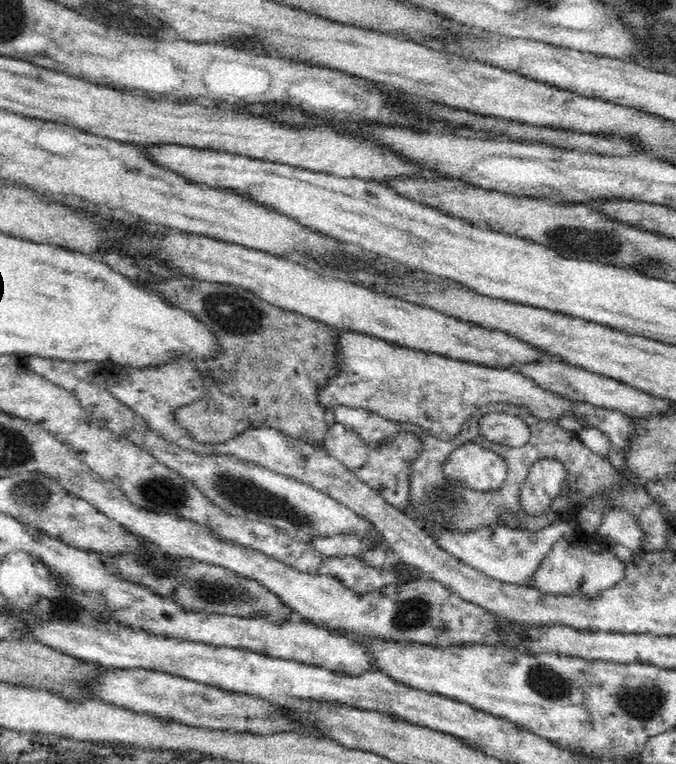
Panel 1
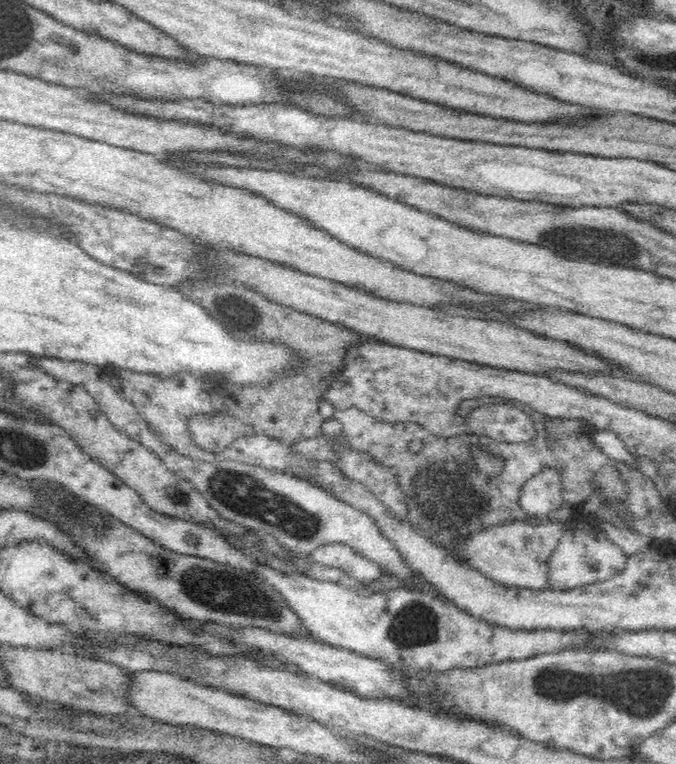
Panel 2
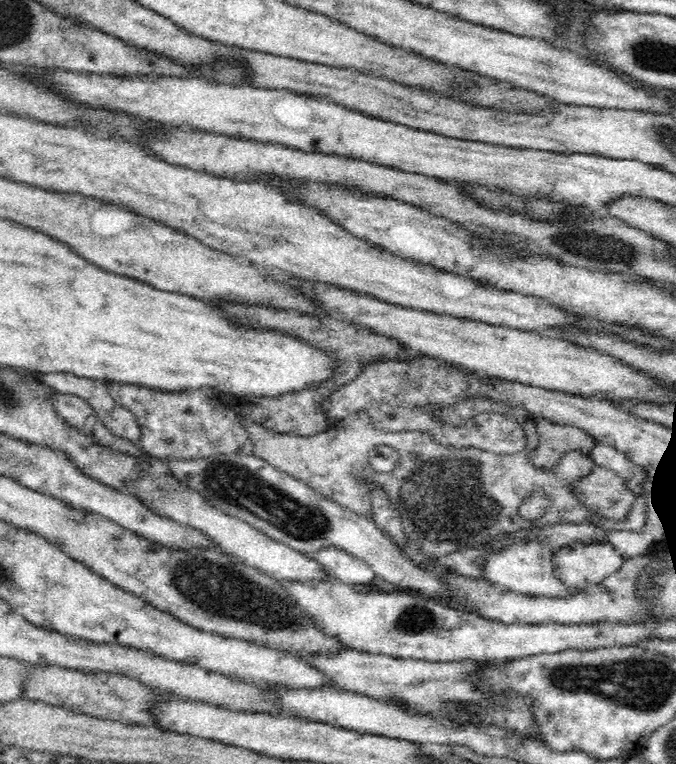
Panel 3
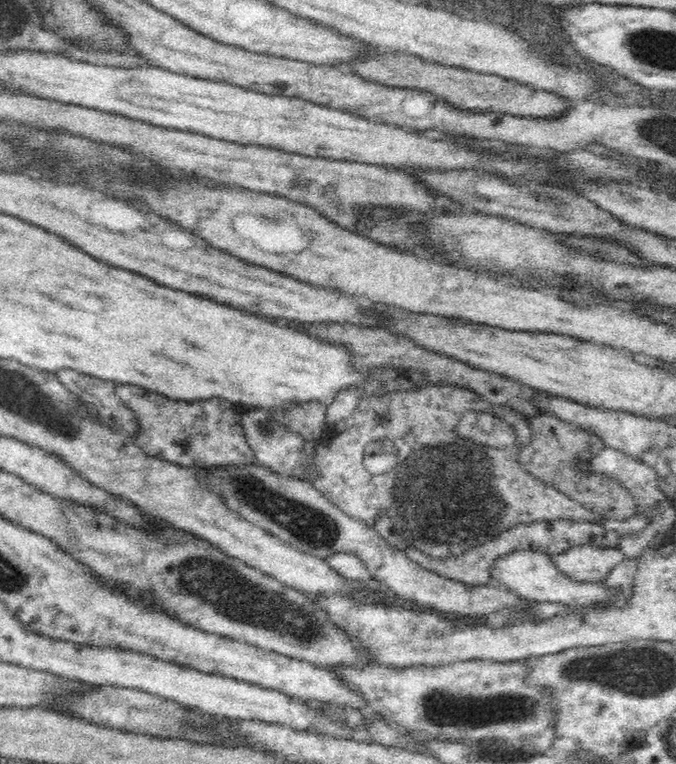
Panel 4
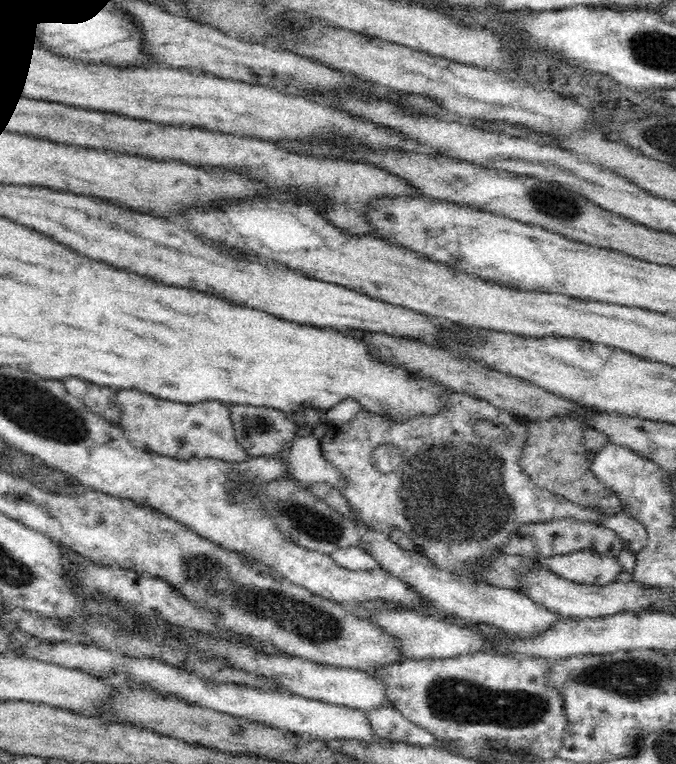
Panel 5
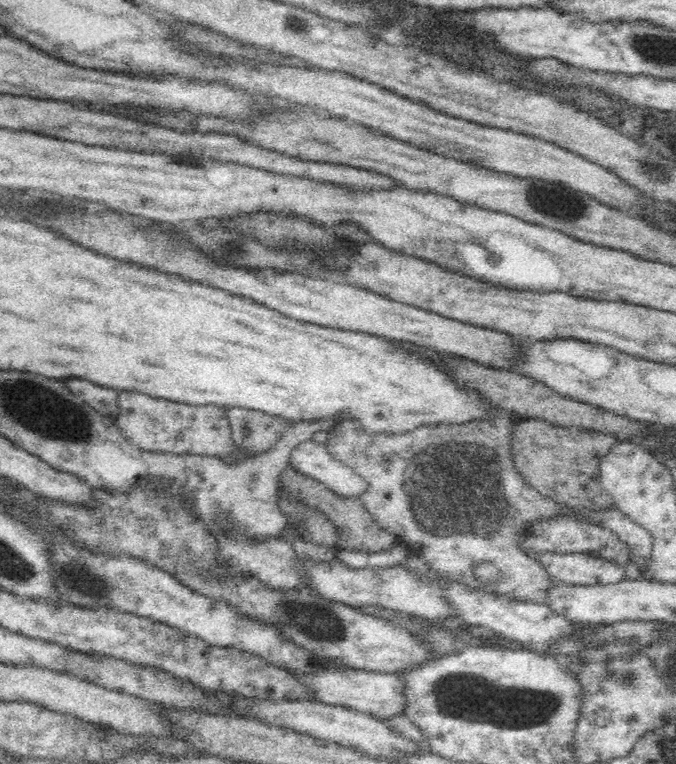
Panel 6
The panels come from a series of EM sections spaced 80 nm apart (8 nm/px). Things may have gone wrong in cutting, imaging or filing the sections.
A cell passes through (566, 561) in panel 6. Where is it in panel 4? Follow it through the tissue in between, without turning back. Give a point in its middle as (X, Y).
(588, 564)

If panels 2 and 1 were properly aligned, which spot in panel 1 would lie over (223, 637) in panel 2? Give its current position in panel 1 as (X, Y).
(226, 636)

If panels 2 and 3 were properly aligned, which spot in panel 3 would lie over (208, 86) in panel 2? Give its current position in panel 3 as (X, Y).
(202, 74)

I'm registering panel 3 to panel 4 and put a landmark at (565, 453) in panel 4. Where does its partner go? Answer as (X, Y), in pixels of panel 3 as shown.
(566, 453)

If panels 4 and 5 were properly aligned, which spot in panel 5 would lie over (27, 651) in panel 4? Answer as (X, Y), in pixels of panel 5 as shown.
(29, 645)

